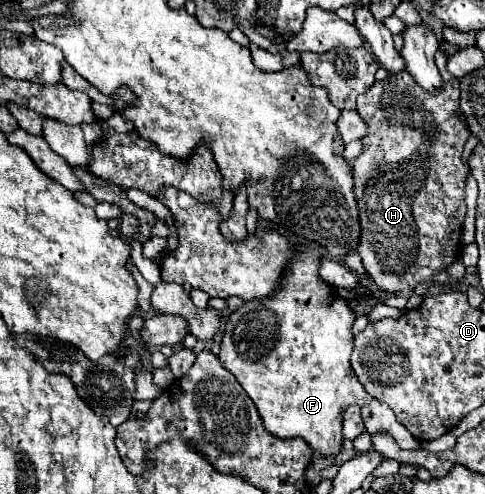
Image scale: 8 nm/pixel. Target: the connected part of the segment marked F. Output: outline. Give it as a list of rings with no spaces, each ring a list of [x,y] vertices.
[[[295,246],[295,258],[287,262],[287,270],[283,270],[283,278],[279,278],[279,290],[271,294],[271,298],[255,298],[251,302],[243,302],[241,308],[233,310],[233,314],[225,322],[225,332],[219,344],[219,360],[221,364],[235,374],[243,390],[255,402],[259,416],[265,428],[279,438],[295,438],[301,436],[317,454],[335,456],[341,450],[341,422],[343,410],[351,404],[361,406],[363,420],[367,424],[367,432],[389,432],[397,444],[405,450],[417,450],[419,440],[411,436],[411,432],[397,422],[393,410],[387,404],[371,398],[363,384],[357,382],[355,372],[351,370],[351,352],[353,352],[353,322],[355,312],[347,304],[347,300],[339,298],[335,288],[321,278],[321,252],[309,246]]]

